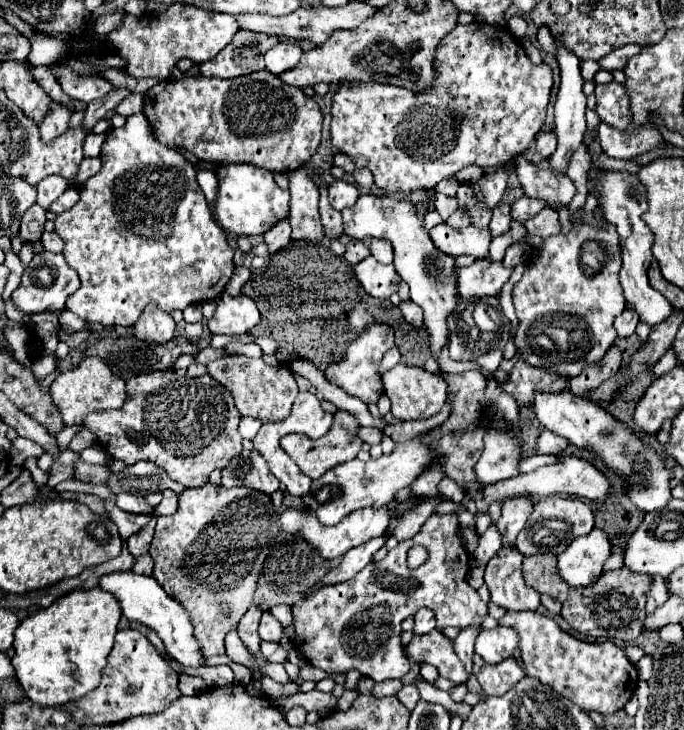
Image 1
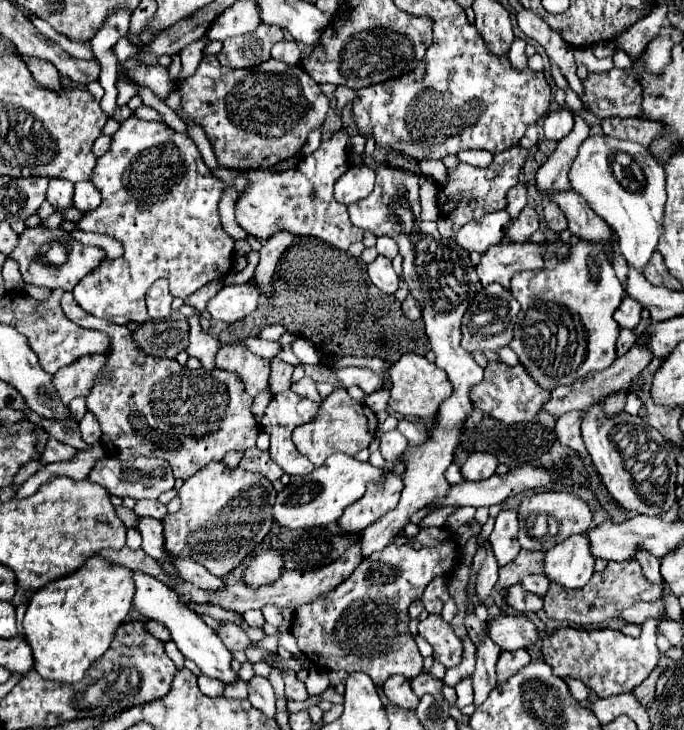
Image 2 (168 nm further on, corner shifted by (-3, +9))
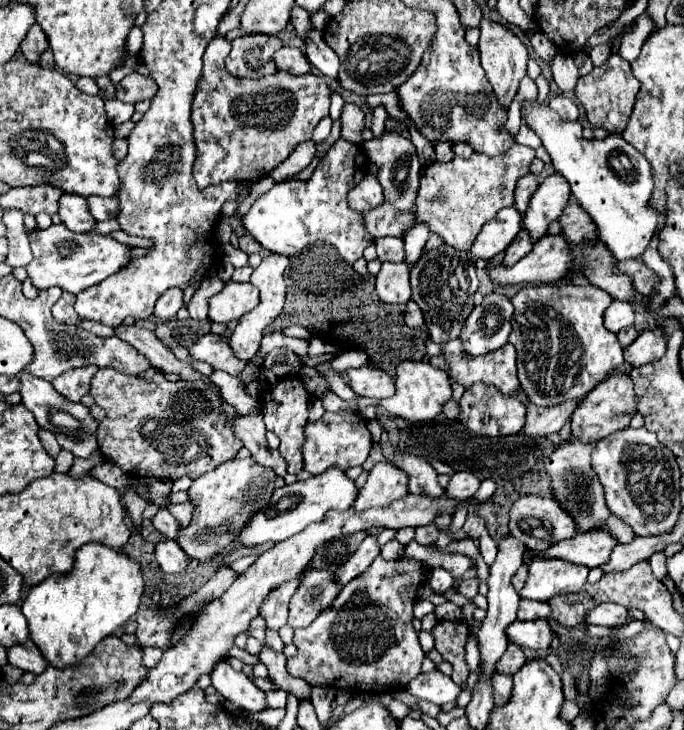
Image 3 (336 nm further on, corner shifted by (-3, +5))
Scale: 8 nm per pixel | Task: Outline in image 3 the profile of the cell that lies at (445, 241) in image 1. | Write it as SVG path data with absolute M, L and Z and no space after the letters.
M503 208L503 212L499 212L499 216L495 216L493 220L489 220L483 230L479 232L471 254L475 254L477 258L483 260L491 260L497 254L505 252L505 248L513 242L513 238L519 234L521 226L521 218L523 214L519 210L511 208Z

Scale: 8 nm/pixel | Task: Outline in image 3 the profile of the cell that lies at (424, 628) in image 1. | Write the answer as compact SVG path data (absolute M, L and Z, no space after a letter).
M433 568L431 574L429 574L429 586L435 592L443 594L445 590L449 590L453 586L453 574L447 572L445 568Z

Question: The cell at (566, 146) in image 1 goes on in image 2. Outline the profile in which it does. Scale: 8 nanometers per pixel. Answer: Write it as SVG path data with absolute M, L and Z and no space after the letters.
M575 116L573 130L563 140L559 140L555 152L549 156L549 160L537 170L535 186L539 192L559 192L569 190L571 183L568 173L571 168L571 160L575 160L575 152L579 152L579 144L589 136L589 124Z

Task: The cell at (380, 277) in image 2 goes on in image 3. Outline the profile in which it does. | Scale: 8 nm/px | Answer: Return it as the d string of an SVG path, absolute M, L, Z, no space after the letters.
M385 262L377 274L379 300L387 304L407 304L411 300L409 270L411 268L405 262Z

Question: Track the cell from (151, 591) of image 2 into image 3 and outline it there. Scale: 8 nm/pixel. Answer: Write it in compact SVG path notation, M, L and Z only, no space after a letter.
M227 662L217 664L211 672L211 680L215 690L233 706L247 712L263 712L267 710L265 694L249 680L243 672L235 672Z

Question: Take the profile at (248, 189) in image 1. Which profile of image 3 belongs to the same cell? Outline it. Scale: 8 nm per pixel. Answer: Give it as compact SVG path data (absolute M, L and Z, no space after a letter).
M339 138L327 152L327 156L317 164L309 180L277 182L267 194L259 196L259 200L243 218L243 226L269 252L295 256L305 246L311 246L315 242L327 242L335 246L339 256L351 266L363 256L363 250L371 244L363 224L363 214L355 212L347 204L349 190L355 188L359 180L363 180L367 168L369 160L365 152L359 146Z

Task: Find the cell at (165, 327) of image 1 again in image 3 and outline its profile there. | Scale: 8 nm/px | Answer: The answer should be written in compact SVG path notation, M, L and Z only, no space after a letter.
M169 288L155 304L155 316L161 320L169 320L177 314L177 310L183 308L183 290L181 288Z

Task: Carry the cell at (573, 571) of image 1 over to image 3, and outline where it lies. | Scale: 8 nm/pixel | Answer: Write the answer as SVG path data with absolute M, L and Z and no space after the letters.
M533 560L519 596L545 602L555 594L579 592L587 580L587 572L589 568L567 564L565 560Z

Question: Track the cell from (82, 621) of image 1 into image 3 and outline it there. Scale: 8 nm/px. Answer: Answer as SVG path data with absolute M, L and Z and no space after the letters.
M87 542L75 552L75 562L71 572L49 576L37 586L33 586L21 610L29 622L31 640L37 644L37 648L43 652L49 664L55 668L67 668L79 664L83 658L87 658L93 652L93 648L103 638L123 628L123 624L137 612L143 590L145 590L145 582L141 574L141 564L135 558L123 554L121 550L111 550L109 546Z

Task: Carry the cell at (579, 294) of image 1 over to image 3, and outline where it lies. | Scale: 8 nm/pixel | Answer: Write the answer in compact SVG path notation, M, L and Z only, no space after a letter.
M539 284L521 288L511 304L515 306L513 314L513 332L509 342L517 350L517 368L519 382L525 390L529 402L537 406L555 406L569 400L583 400L591 388L595 388L603 378L607 378L615 368L623 364L623 348L615 336L603 326L603 312L611 304L611 296L595 286L575 286L575 284Z

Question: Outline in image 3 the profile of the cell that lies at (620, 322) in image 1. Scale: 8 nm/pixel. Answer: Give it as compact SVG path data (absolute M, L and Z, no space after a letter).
M613 300L611 306L605 310L605 328L611 332L619 332L621 328L627 328L633 324L633 308L629 302Z

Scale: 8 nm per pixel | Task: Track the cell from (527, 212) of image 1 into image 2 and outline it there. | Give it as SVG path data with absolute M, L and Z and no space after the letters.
M529 204L527 208L523 208L523 212L519 214L519 218L509 226L507 230L507 238L511 242L527 242L529 236L539 230L539 214L537 210Z

